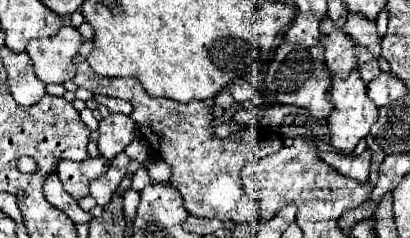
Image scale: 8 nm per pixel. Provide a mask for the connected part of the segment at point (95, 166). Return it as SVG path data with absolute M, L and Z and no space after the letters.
M104 156L98 158L86 158L84 162L74 162L74 160L64 160L58 164L56 172L58 178L62 180L64 190L74 198L82 200L88 196L88 182L92 178L102 176L108 170L108 160Z

